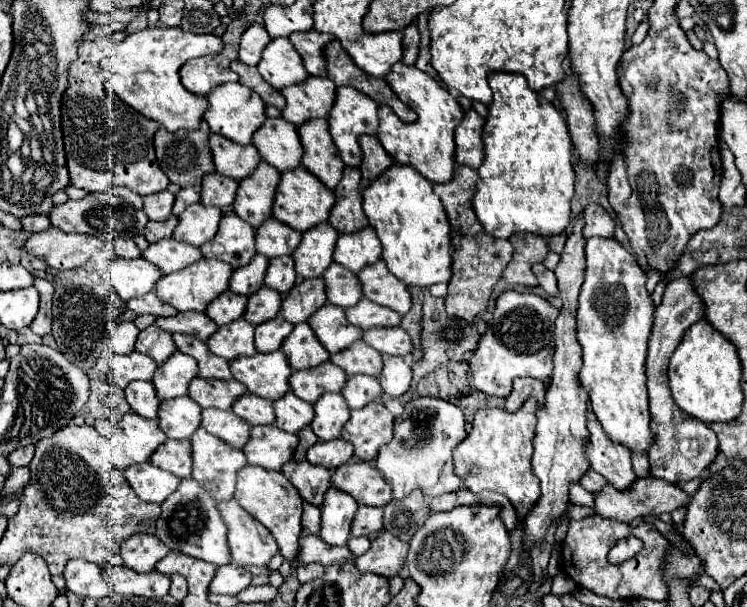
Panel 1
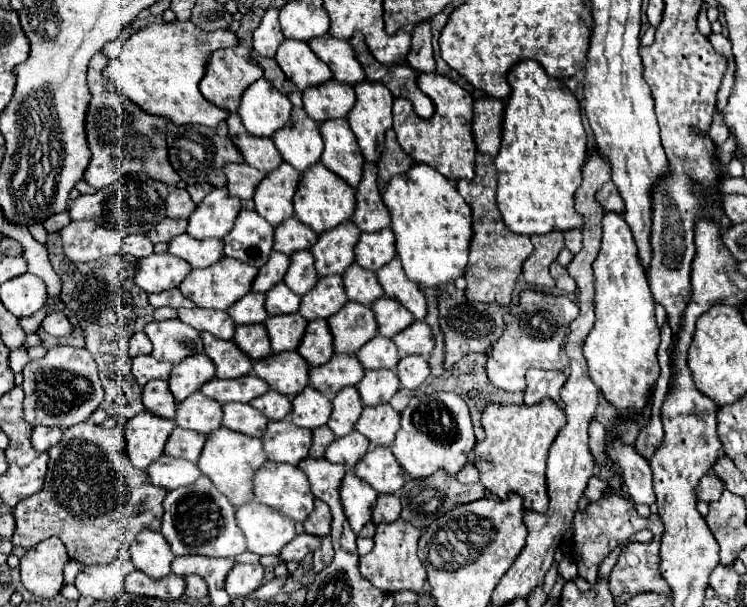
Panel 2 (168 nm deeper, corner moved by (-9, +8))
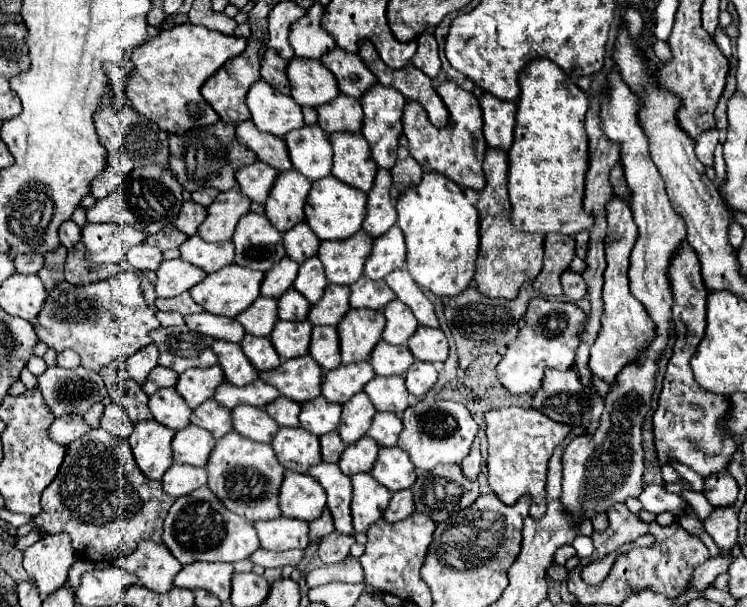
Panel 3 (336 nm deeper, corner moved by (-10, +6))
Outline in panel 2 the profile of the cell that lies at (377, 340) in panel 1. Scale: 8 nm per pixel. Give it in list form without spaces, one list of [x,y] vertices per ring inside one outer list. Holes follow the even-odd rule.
[[[415,320],[403,332],[395,334],[391,340],[395,342],[401,356],[405,356],[405,354],[429,356],[433,350],[433,334],[431,334],[429,326],[421,320]]]

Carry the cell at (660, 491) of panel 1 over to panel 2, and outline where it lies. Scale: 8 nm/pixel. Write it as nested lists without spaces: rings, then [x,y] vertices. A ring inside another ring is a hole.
[[[713,474],[703,476],[701,482],[699,482],[699,486],[695,488],[697,500],[703,500],[703,502],[715,502],[715,500],[719,500],[721,492],[723,492],[723,482],[717,476],[713,476]]]

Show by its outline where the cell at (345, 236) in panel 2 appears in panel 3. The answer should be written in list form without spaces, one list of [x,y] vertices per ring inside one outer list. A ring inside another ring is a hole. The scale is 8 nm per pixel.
[[[358,230],[352,238],[322,242],[318,258],[324,262],[328,282],[350,286],[362,276],[370,252],[372,238],[364,234],[364,230]]]

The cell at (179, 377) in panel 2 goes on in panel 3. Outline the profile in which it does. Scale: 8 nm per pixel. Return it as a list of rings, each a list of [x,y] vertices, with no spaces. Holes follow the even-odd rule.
[[[218,364],[210,366],[210,368],[192,368],[192,370],[186,370],[184,374],[180,374],[176,390],[186,400],[186,404],[194,410],[202,402],[212,398],[216,388],[222,382],[224,382],[224,374]]]

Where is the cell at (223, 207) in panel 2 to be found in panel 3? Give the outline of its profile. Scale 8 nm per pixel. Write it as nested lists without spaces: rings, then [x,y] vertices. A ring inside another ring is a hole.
[[[238,188],[220,192],[216,202],[208,206],[208,218],[200,226],[198,234],[208,242],[226,242],[232,238],[238,220],[250,212],[252,200]]]

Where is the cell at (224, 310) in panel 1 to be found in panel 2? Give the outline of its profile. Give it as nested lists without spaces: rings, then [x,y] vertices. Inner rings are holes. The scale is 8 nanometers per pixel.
[[[247,292],[247,296],[243,296],[243,300],[235,302],[227,314],[233,318],[235,324],[257,324],[257,322],[265,322],[267,320],[267,312],[265,312],[265,304],[263,304],[265,296],[259,292]]]

